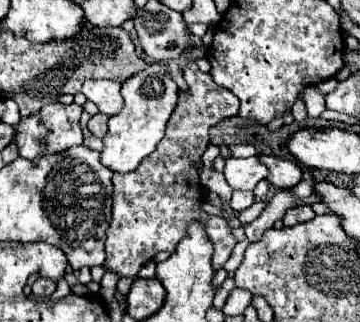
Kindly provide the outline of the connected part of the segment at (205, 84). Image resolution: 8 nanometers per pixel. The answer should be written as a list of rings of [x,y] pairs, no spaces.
[[[196,63],[188,65],[188,69],[184,71],[184,79],[188,83],[188,89],[178,93],[178,105],[172,111],[166,135],[158,143],[156,151],[148,155],[148,159],[144,159],[144,163],[140,163],[136,171],[130,171],[128,175],[114,175],[112,179],[114,205],[112,221],[106,231],[108,237],[104,267],[120,273],[122,277],[136,275],[140,267],[146,261],[154,259],[160,251],[174,253],[176,245],[188,235],[188,227],[192,221],[198,221],[204,227],[210,243],[214,245],[214,271],[224,267],[236,245],[228,221],[216,215],[208,215],[202,209],[208,189],[200,183],[198,169],[200,157],[210,145],[208,129],[226,117],[238,115],[240,103],[234,93],[224,87],[216,87],[210,73],[202,73]]]

